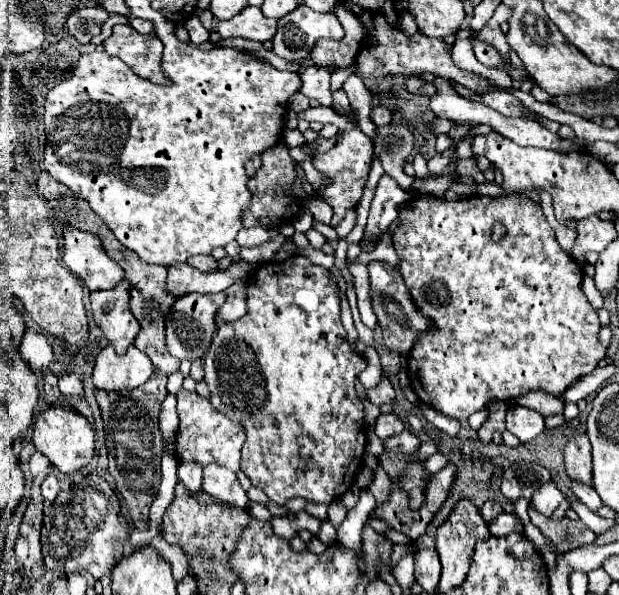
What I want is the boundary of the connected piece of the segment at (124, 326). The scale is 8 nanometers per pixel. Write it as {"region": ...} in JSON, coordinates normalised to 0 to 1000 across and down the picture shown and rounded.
{"region":[[[197,472],[187,486],[145,492],[145,509],[155,546],[187,593],[200,597],[226,556],[226,543],[207,516],[207,472]]]}

